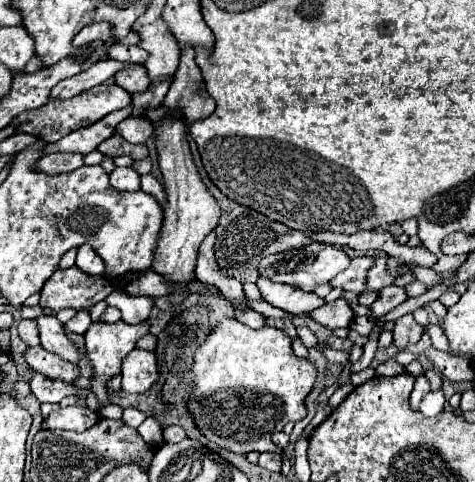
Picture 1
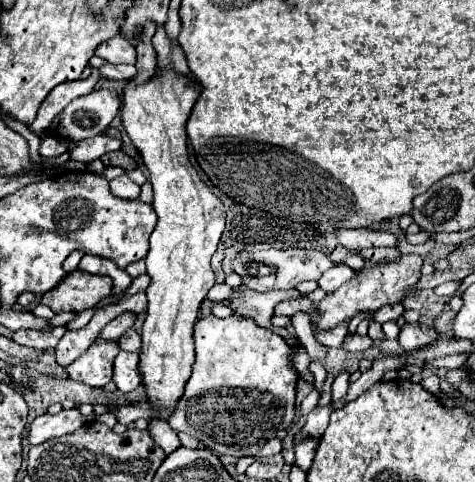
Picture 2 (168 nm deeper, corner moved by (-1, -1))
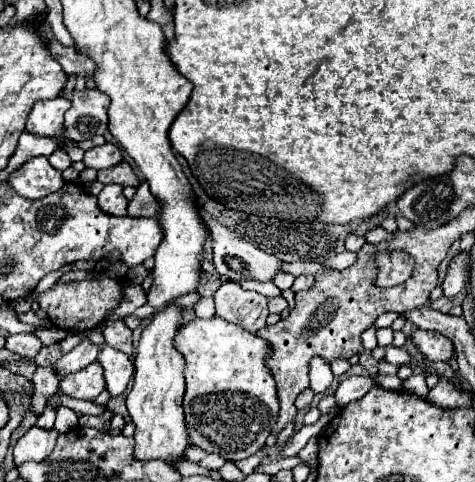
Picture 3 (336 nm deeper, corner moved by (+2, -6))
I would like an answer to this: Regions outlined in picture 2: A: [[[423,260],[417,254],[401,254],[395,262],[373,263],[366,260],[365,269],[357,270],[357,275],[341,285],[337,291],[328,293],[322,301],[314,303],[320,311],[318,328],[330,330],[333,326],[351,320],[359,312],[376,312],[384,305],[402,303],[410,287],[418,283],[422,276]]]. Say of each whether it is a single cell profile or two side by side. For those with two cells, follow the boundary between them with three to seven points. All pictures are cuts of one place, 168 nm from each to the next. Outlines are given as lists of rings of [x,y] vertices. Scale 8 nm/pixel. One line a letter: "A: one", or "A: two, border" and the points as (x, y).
A: one

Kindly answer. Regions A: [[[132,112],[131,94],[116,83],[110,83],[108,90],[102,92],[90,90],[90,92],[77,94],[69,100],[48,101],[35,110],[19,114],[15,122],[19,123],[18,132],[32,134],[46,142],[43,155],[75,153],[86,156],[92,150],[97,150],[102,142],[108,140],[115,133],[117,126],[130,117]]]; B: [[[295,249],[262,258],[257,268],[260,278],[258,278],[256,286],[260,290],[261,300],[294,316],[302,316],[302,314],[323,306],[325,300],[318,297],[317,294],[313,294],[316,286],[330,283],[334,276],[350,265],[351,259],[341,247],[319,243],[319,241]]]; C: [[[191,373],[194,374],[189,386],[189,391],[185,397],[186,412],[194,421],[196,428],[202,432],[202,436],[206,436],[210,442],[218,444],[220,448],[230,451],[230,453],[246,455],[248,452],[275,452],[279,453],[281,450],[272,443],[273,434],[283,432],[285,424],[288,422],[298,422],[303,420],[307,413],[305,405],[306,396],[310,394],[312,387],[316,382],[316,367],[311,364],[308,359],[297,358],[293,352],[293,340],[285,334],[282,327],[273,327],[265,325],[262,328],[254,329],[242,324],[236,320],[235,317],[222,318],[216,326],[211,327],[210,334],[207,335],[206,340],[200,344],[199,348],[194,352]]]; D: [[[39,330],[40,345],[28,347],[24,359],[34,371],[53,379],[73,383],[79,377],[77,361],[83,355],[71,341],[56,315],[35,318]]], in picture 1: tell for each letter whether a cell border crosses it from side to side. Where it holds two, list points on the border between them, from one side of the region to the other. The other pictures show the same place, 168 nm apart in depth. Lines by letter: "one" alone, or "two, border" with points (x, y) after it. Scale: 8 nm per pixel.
A: two, border (131, 103), (110, 112), (92, 124), (75, 129), (55, 142), (46, 143)
B: two, border (260, 277), (263, 276), (268, 280), (292, 285), (312, 293)
C: one
D: two, border (40, 344), (44, 349), (57, 353), (75, 364)

